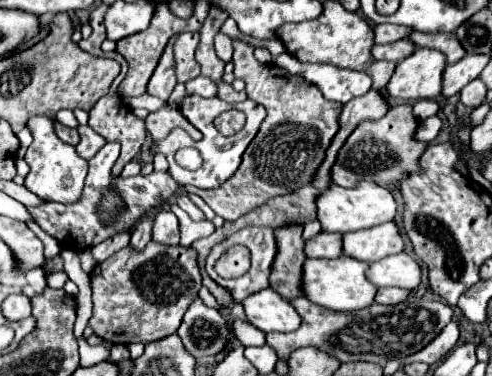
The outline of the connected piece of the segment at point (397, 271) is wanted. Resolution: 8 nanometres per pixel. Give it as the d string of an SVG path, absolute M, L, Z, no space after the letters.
M395 254L379 262L373 262L365 276L377 288L397 286L397 288L413 290L421 280L421 268L411 254Z

